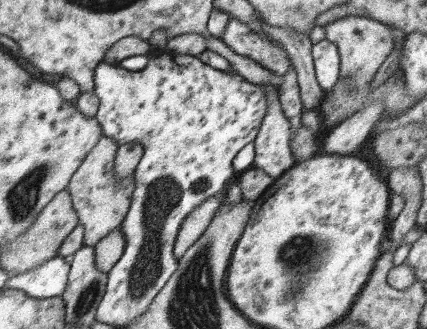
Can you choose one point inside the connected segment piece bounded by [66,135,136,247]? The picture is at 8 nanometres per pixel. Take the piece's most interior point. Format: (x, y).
(101, 200)

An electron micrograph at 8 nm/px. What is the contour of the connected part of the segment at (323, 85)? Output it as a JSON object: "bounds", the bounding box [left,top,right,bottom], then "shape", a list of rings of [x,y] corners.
{"bounds":[311,39,340,92],"shape":[[[324,39],[312,44],[311,52],[315,64],[315,78],[320,89],[326,92],[332,89],[339,80],[340,52],[338,52],[338,46]]]}

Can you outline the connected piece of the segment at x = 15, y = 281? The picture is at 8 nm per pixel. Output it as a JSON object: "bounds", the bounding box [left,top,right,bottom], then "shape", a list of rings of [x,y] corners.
{"bounds":[5,256,70,299],"shape":[[[56,256],[40,264],[40,267],[8,278],[5,287],[8,290],[22,291],[34,299],[63,297],[70,267],[64,257]]]}

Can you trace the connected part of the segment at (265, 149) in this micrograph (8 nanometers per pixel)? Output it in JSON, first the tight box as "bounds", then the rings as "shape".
{"bounds":[252,82,296,179],"shape":[[[264,82],[261,87],[266,92],[268,109],[253,142],[255,159],[252,166],[277,179],[296,163],[289,145],[292,126],[282,110],[278,86]]]}

